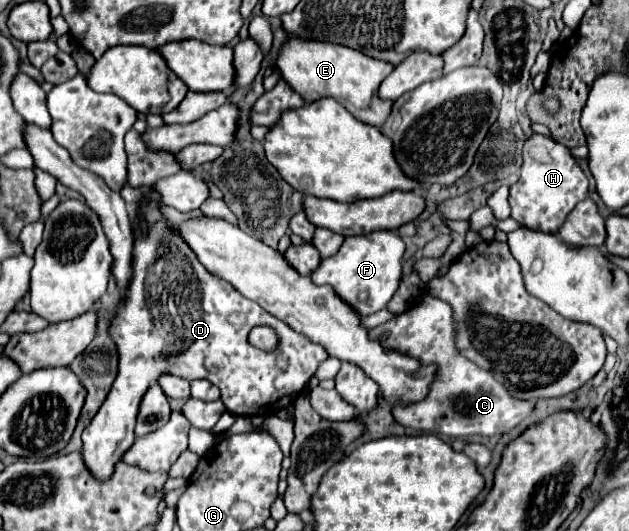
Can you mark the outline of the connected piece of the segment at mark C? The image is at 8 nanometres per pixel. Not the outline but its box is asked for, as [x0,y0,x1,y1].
[368,293,534,439]

